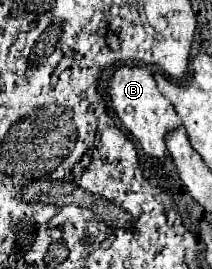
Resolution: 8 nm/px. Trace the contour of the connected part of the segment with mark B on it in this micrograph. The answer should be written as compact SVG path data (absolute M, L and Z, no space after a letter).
M120 67L110 77L106 91L110 95L112 109L120 117L122 125L142 145L144 153L150 157L164 157L166 155L164 137L168 131L172 131L180 125L180 119L178 119L172 103L158 91L150 69L146 69L146 67Z

